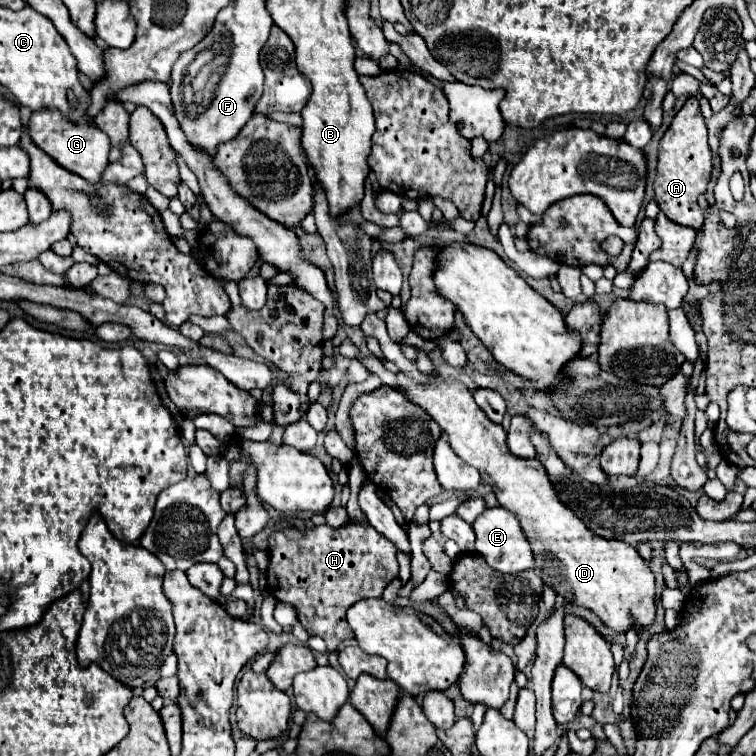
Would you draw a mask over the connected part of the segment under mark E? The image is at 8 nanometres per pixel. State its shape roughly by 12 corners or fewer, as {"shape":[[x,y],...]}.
{"shape":[[501,506],[473,522],[477,552],[495,570],[535,566],[519,522]]}

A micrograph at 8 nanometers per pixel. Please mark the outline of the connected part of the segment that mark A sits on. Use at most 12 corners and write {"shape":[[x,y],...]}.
{"shape":[[689,98],[659,146],[655,202],[699,230],[711,178],[699,100]]}

